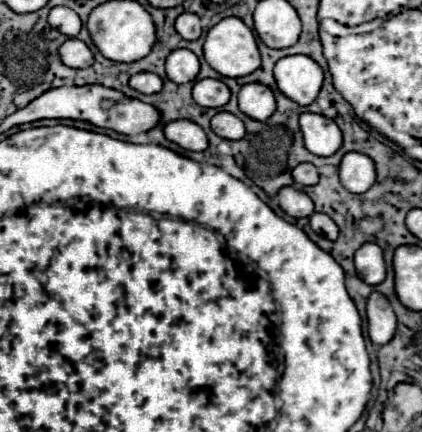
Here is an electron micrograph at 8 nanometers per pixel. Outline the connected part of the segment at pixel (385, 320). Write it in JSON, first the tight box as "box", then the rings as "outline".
{"box":[366,292,396,344],"outline":[[[372,292],[366,304],[368,314],[368,336],[374,344],[386,344],[392,340],[396,332],[396,314],[388,298],[380,292]]]}

